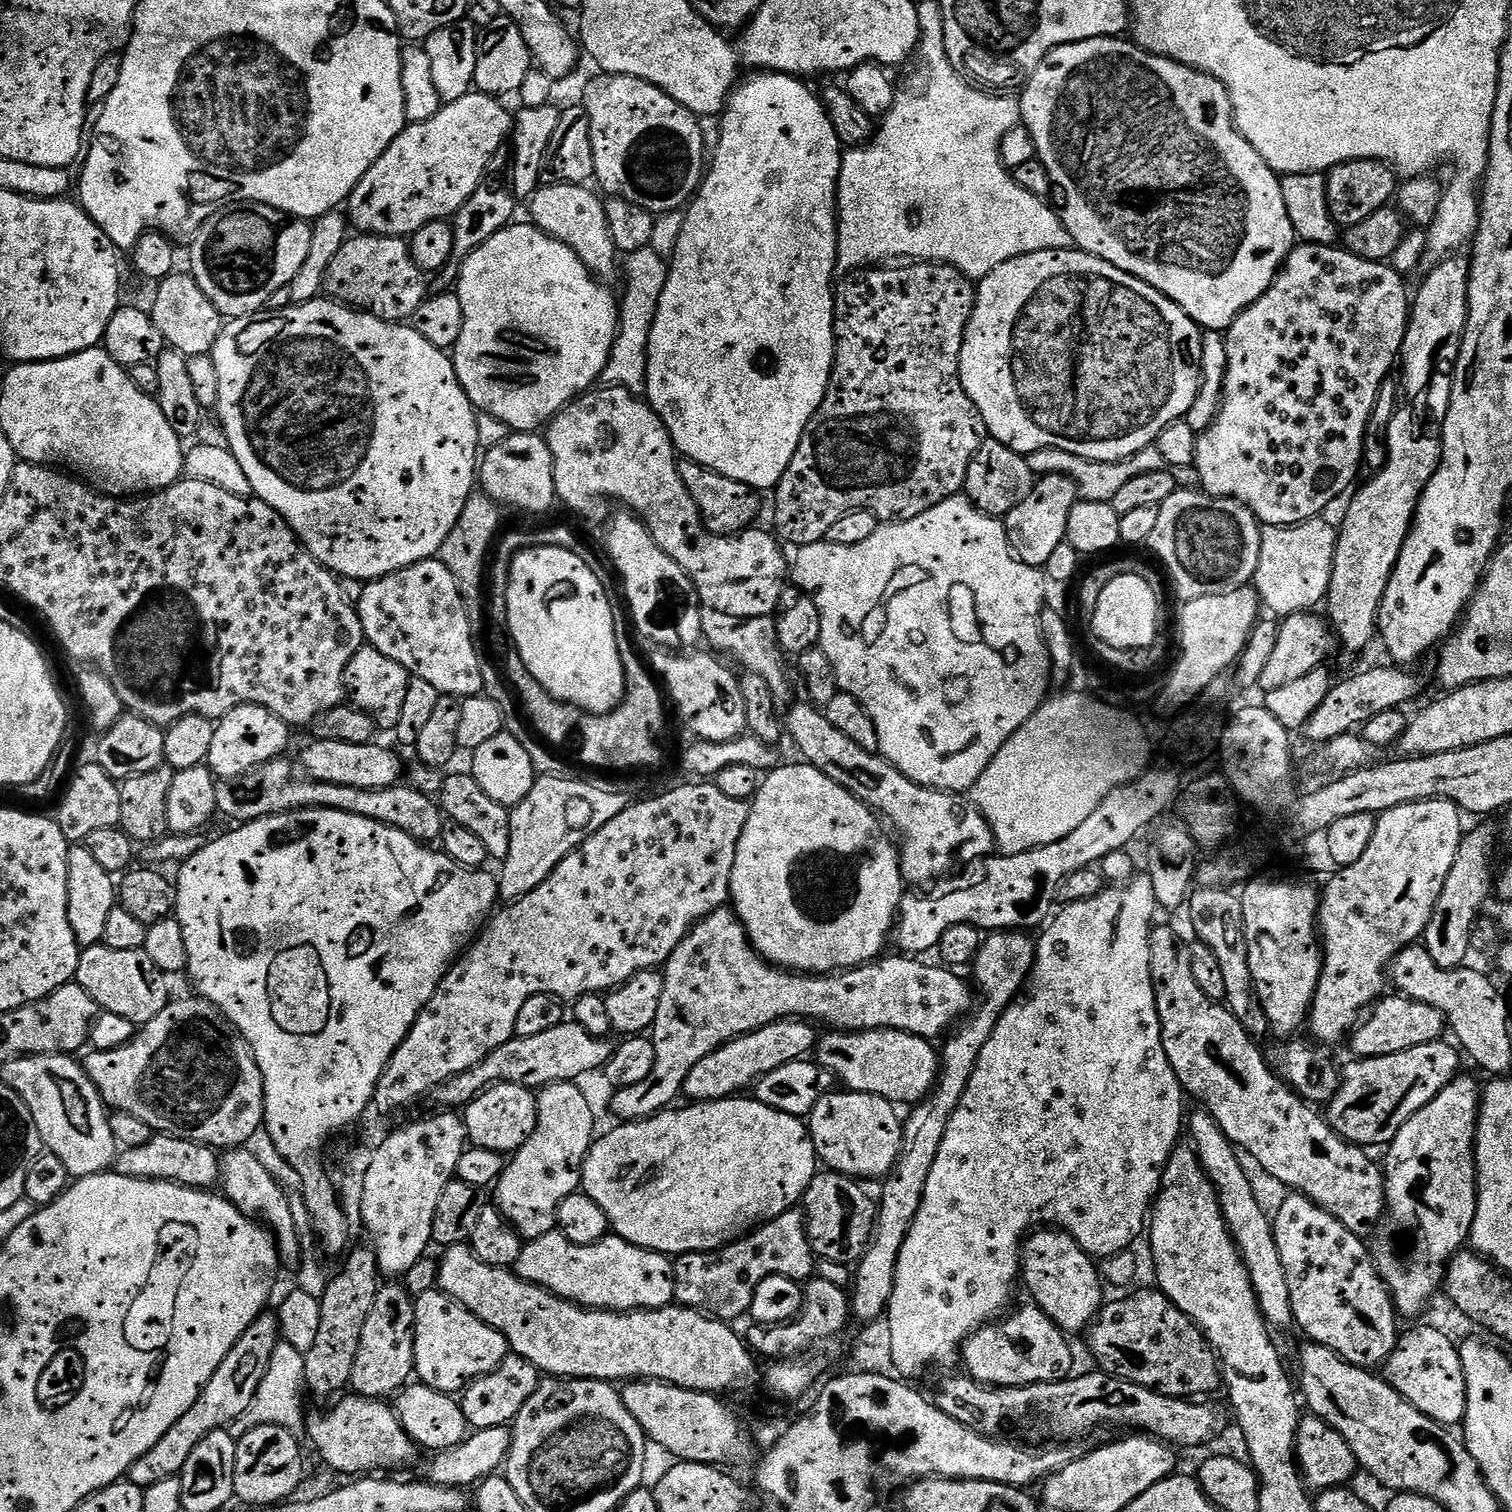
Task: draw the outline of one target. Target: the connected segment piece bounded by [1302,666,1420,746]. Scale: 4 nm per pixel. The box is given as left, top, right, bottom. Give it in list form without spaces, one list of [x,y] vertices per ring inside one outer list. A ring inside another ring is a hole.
[[[1400,666],[1392,668],[1368,668],[1349,680],[1333,683],[1326,702],[1314,712],[1314,718],[1306,722],[1302,736],[1313,740],[1316,746],[1330,743],[1334,738],[1349,735],[1359,729],[1367,720],[1374,718],[1374,714],[1382,714],[1386,710],[1403,709],[1420,692],[1420,680],[1412,673]]]

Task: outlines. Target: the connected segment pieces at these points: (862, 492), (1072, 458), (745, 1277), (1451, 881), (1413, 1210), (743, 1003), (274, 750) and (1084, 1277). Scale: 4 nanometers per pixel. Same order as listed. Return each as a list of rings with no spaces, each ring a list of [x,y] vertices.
[[[908,262],[903,266],[872,266],[867,270],[849,275],[844,285],[835,289],[836,297],[836,362],[828,392],[820,408],[802,434],[802,442],[779,484],[774,489],[776,495],[776,528],[774,532],[781,541],[789,540],[792,546],[819,544],[827,537],[830,526],[854,510],[866,510],[875,514],[881,522],[895,522],[918,518],[934,506],[938,506],[951,496],[963,493],[966,474],[970,462],[984,441],[989,439],[988,427],[984,425],[982,414],[966,394],[960,381],[960,355],[964,346],[964,336],[976,305],[977,285],[969,277],[963,276],[957,268],[949,264],[935,262]]]
[[[1159,447],[1144,448],[1138,454],[1134,454],[1125,460],[1118,462],[1098,462],[1097,460],[1087,460],[1078,454],[1070,454],[1070,450],[1061,448],[1047,448],[1032,452],[1028,456],[1030,470],[1038,478],[1041,476],[1069,476],[1076,484],[1076,490],[1080,500],[1090,502],[1102,502],[1107,504],[1112,501],[1114,494],[1118,494],[1126,482],[1133,481],[1140,474],[1150,474],[1151,472],[1165,471],[1166,465]]]
[[[803,1211],[783,1212],[743,1238],[733,1240],[725,1248],[713,1252],[685,1252],[683,1256],[675,1257],[675,1303],[717,1320],[736,1322],[739,1316],[747,1317],[751,1313],[754,1290],[758,1290],[768,1276],[785,1276],[797,1282],[807,1282],[813,1279],[817,1263],[818,1257],[808,1241]]]
[[[1480,822],[1473,832],[1472,829],[1465,831],[1458,846],[1458,858],[1454,858],[1454,866],[1450,866],[1450,874],[1446,874],[1446,886],[1442,886],[1442,894],[1422,937],[1424,949],[1440,968],[1459,968],[1467,961],[1464,959],[1472,952],[1471,936],[1484,912],[1484,903],[1494,896],[1492,863],[1496,860],[1498,828],[1488,823],[1492,822]]]
[[[1457,1075],[1440,1091],[1438,1098],[1426,1102],[1426,1106],[1422,1106],[1422,1110],[1398,1130],[1391,1144],[1387,1145],[1388,1157],[1382,1160],[1386,1224],[1392,1228],[1409,1228],[1420,1235],[1417,1248],[1408,1248],[1404,1240],[1392,1240],[1388,1232],[1377,1231],[1370,1240],[1376,1272],[1387,1284],[1392,1303],[1401,1317],[1420,1316],[1427,1310],[1436,1291],[1441,1291],[1445,1265],[1469,1243],[1472,1235],[1472,1223],[1476,1217],[1476,1127],[1480,1121],[1482,1084],[1474,1077],[1464,1075]]]
[[[731,907],[714,910],[693,926],[663,965],[662,1002],[650,1029],[654,1070],[650,1070],[643,1082],[611,1093],[612,1112],[617,1121],[646,1120],[675,1105],[686,1074],[706,1054],[779,1020],[806,1020],[820,1026],[833,1024],[831,1027],[841,1032],[892,1028],[935,1041],[936,1036],[943,1037],[957,1021],[973,1011],[973,985],[969,981],[968,985],[959,971],[947,966],[935,968],[908,954],[895,955],[831,974],[794,972],[778,968],[756,953]]]
[[[247,704],[230,710],[221,720],[215,721],[214,739],[210,745],[207,766],[220,780],[238,778],[242,774],[262,768],[271,760],[281,759],[288,748],[290,726],[270,710]]]
[[[1059,1230],[1033,1231],[1023,1241],[1020,1266],[1023,1287],[1025,1284],[1032,1295],[1031,1303],[1041,1308],[1061,1332],[1083,1333],[1099,1317],[1106,1303],[1100,1269],[1097,1261],[1084,1252],[1082,1246],[1078,1246],[1070,1233]]]

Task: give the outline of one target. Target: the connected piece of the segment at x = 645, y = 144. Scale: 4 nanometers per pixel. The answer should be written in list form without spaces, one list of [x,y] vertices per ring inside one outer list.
[[[600,74],[597,77],[597,80],[589,82],[582,106],[590,118],[596,171],[594,180],[600,183],[599,191],[612,192],[608,194],[623,198],[626,202],[634,202],[634,206],[642,206],[642,210],[660,218],[667,212],[679,213],[699,192],[706,175],[706,145],[700,120],[690,110],[686,110],[686,106],[674,102],[670,94],[658,90],[658,86],[650,82],[633,76]]]

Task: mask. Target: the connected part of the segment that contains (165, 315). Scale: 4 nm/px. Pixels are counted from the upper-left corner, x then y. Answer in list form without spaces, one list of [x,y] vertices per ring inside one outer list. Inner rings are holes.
[[[173,274],[159,281],[156,292],[156,301],[150,305],[152,321],[158,330],[162,330],[162,338],[169,349],[175,350],[179,355],[207,356],[213,346],[218,342],[220,332],[224,329],[225,321],[220,311],[202,294],[198,282],[190,274]]]

